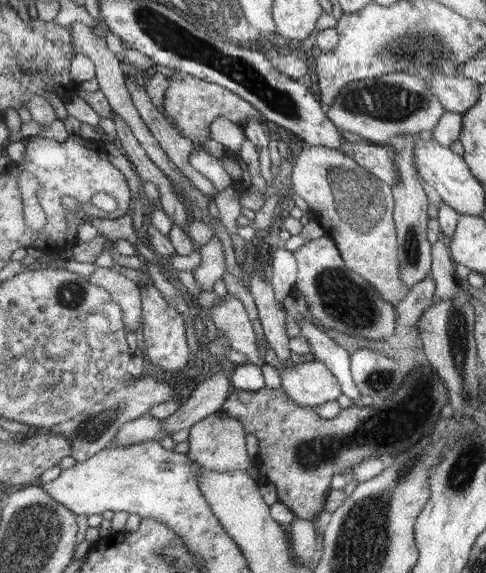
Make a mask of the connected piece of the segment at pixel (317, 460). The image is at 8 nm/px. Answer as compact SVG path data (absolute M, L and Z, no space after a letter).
M416 365L407 377L404 376L401 388L390 398L379 400L377 405L368 408L352 403L341 409L332 419L322 419L313 408L301 407L300 404L294 403L282 387L270 389L264 386L258 391L234 389L234 392L227 395L221 409L226 415L239 421L245 433L250 433L256 438L259 448L254 458L257 471L262 481L272 482L278 488L277 502L282 503L294 516L312 523L314 515L323 508L324 495L332 475L350 474L351 469L368 456L379 457L385 453L394 458L400 451L420 441L424 435L430 435L434 423L439 420L440 407L446 403L446 398L448 390L433 368L428 365Z

